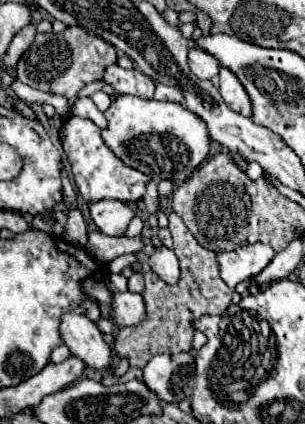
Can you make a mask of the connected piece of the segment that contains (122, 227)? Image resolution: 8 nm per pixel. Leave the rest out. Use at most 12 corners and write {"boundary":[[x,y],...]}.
{"boundary":[[120,200],[90,204],[96,228],[122,236],[136,210]]}

